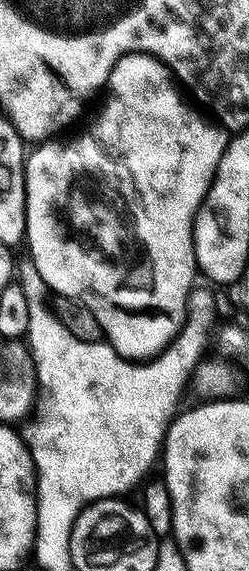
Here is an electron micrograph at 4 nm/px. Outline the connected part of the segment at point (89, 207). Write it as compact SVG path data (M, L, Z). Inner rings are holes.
M132 53L123 55L111 71L109 90L106 92L107 104L99 115L99 120L88 131L80 133L68 143L47 141L25 159L25 190L27 192L27 233L25 247L31 250L30 262L35 264L37 273L56 296L65 299L76 299L86 305L97 317L106 342L110 343L118 355L132 361L147 361L158 356L176 339L189 314L189 296L191 288L196 286L197 264L195 262L195 215L211 188L215 179L215 170L227 148L228 132L214 122L206 123L198 110L189 113L181 101L157 101L157 93L143 93L151 77L173 77L167 64L154 59L151 55Z

